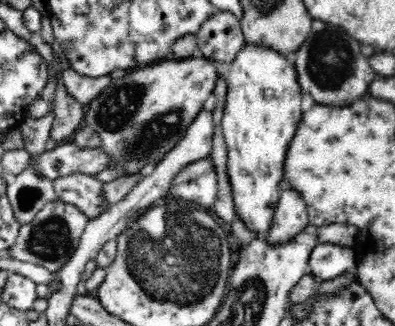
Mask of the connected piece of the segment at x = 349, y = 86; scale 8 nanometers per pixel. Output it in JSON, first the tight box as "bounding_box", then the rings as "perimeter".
{"bounding_box":[291,20,375,107],"perimeter":[[[313,20],[311,32],[291,61],[297,73],[300,90],[310,94],[316,104],[349,107],[363,98],[367,85],[375,76],[368,58],[361,54],[360,42],[340,26]]]}

